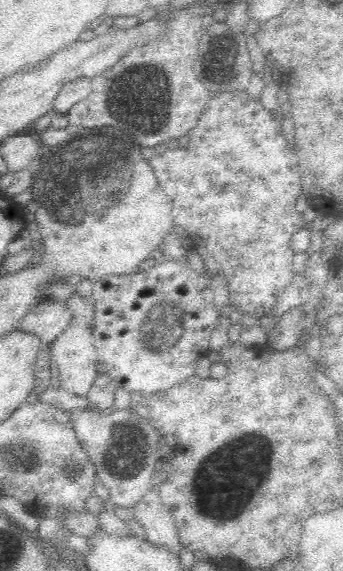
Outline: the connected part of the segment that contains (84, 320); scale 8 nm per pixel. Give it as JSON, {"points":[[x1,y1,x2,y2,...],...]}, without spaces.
{"points":[[76,288,62,301,71,314,70,324,51,342,52,357,56,358,60,373,61,387,70,394,87,396,102,371,98,351,94,344,94,324,96,324,96,298,93,294,85,296]]}

